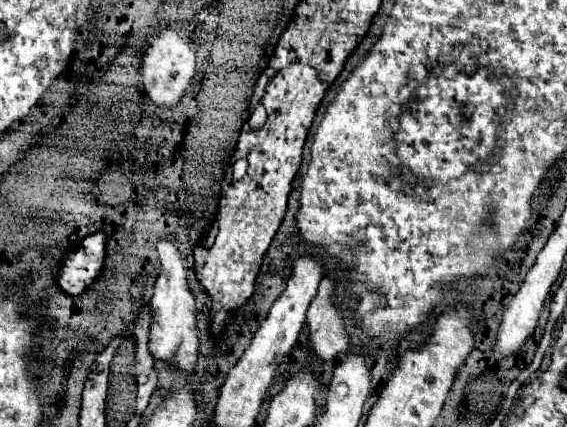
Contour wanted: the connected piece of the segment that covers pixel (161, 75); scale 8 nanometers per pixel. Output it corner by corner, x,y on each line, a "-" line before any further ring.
162,30
158,36
150,40
150,46
146,48
142,62
142,86
156,106
174,108
192,86
194,74
196,74
196,54
178,34
174,34
172,30

